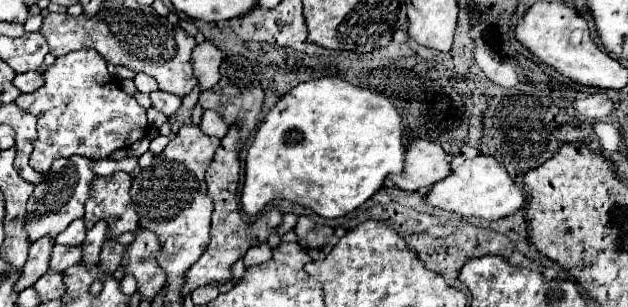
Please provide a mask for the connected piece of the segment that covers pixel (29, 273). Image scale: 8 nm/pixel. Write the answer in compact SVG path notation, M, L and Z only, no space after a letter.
M42 237L36 241L36 245L30 247L28 261L16 281L16 291L24 291L26 287L34 285L46 271L48 271L48 253L52 253L54 241L48 241L48 237Z

